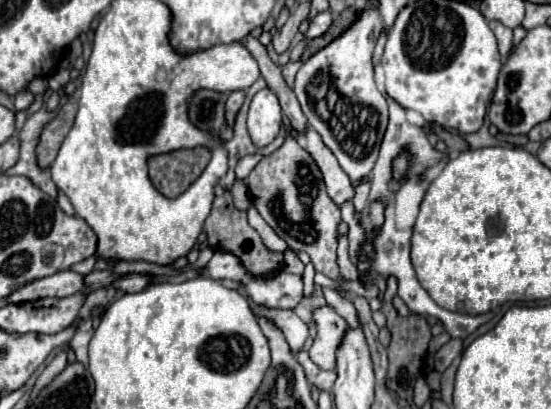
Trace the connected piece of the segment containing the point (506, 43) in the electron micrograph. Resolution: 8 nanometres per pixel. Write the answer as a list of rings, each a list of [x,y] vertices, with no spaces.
[[[490,21],[490,29],[494,31],[496,39],[498,39],[498,49],[500,49],[500,55],[506,57],[512,49],[512,29],[498,23],[498,21]]]

